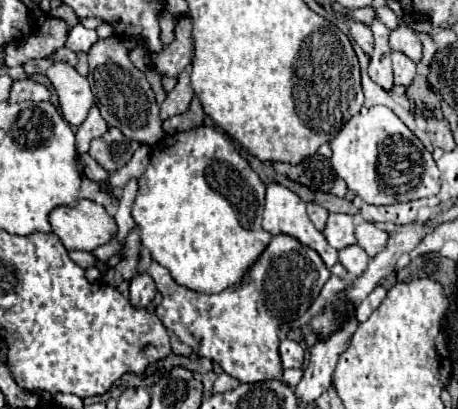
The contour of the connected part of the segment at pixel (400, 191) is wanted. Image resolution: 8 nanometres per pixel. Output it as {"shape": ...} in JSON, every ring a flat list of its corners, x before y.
{"shape":[[384,105,376,107,362,107,358,115,354,115,342,131,334,137,330,143,332,147,332,167,348,183,348,189,354,191,358,197,362,197,370,205,394,205,394,203,406,203,422,197,432,197,440,191,440,171,432,159,432,155,426,151,426,147,420,143,420,139]]}

